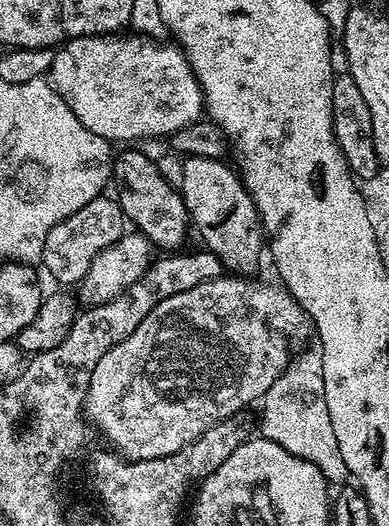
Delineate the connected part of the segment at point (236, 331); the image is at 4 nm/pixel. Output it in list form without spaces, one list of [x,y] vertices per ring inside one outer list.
[[[243,276],[214,278],[205,284],[197,284],[197,288],[189,288],[189,292],[177,292],[177,296],[169,296],[169,300],[161,300],[161,304],[157,304],[157,308],[153,308],[153,312],[149,312],[149,316],[145,316],[145,320],[141,320],[141,324],[137,324],[137,328],[129,337],[118,342],[113,348],[109,348],[109,352],[105,352],[105,356],[101,356],[101,360],[97,360],[95,367],[89,371],[91,386],[87,389],[85,414],[90,425],[98,433],[100,430],[112,442],[108,443],[122,457],[132,462],[140,462],[141,460],[153,460],[161,456],[176,454],[188,442],[193,442],[204,434],[209,427],[229,420],[234,414],[240,413],[244,409],[242,406],[249,405],[254,398],[255,401],[262,399],[263,395],[267,393],[267,389],[277,380],[277,376],[281,376],[281,372],[289,361],[287,334],[283,330],[278,330],[275,326],[270,326],[267,322],[283,322],[286,318],[302,319],[304,312],[299,307],[299,301],[289,293],[286,286],[282,284],[266,286],[263,282],[251,281],[255,280],[248,280]]]

